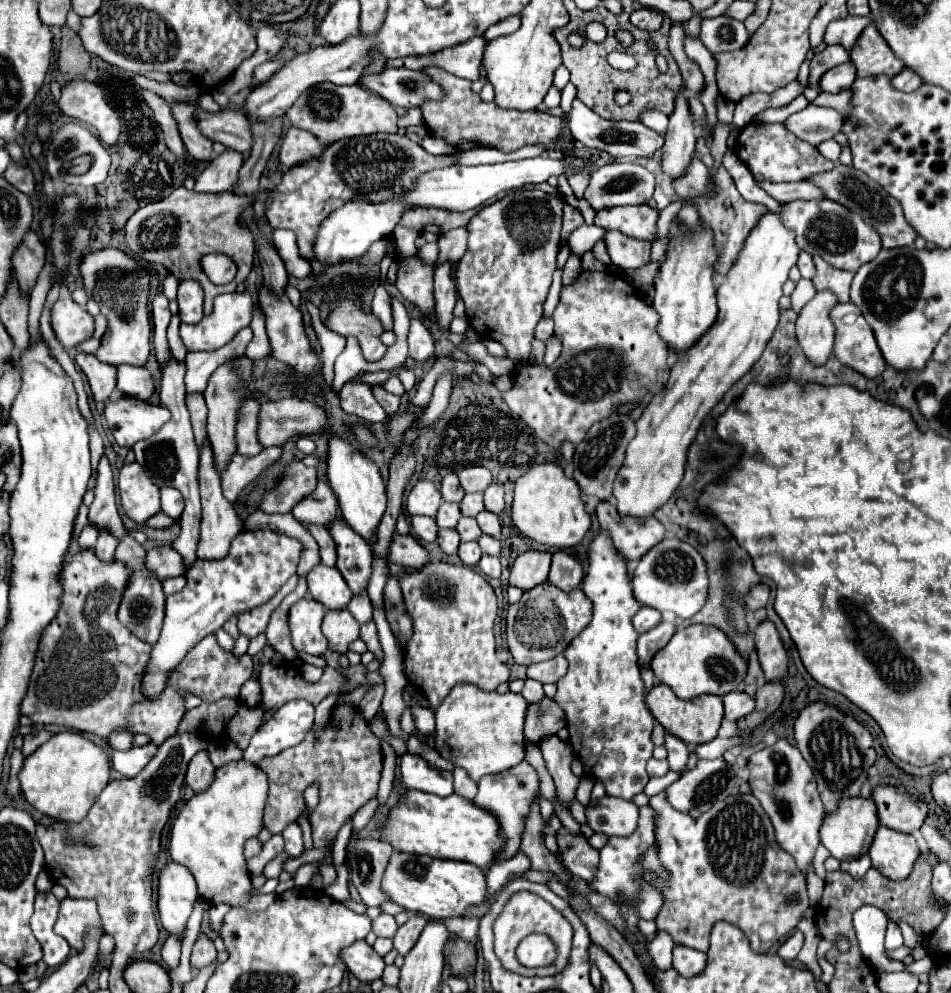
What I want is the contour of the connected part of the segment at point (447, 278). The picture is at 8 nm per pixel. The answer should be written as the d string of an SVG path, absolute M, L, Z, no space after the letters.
M445 260L435 270L435 300L437 300L435 318L437 318L437 324L445 330L449 328L449 324L453 320L453 306L455 306L455 300L457 300L455 284L453 284L453 278L451 278L453 264L455 262Z

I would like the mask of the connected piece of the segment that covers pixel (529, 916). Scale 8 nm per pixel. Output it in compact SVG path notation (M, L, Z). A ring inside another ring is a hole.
M517 892L515 896L509 898L503 912L497 916L497 920L493 924L493 934L495 934L495 954L501 960L503 968L511 970L515 974L521 974L521 976L553 976L553 974L557 974L565 968L565 964L569 960L569 954L571 954L571 936L573 936L571 924L559 912L555 912L551 908L551 904L547 904L543 898L539 898L537 894L531 894L531 892ZM531 932L549 934L555 940L555 944L559 944L559 958L551 966L527 968L519 964L519 960L515 958L517 944L525 936L529 936Z

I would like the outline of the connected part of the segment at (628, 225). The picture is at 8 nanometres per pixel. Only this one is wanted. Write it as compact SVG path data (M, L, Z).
M641 204L641 206L613 206L603 208L595 214L595 224L605 230L619 230L637 240L653 240L657 210Z

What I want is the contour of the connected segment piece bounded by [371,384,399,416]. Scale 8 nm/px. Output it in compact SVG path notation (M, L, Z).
M379 384L371 386L371 390L373 390L373 394L375 394L377 402L385 408L385 412L387 412L389 416L393 416L393 414L397 414L397 412L399 412L399 396L389 394L389 392L387 392L383 386L379 386Z

